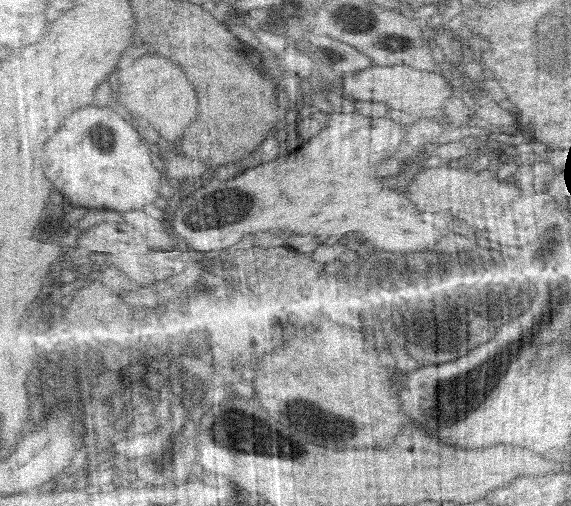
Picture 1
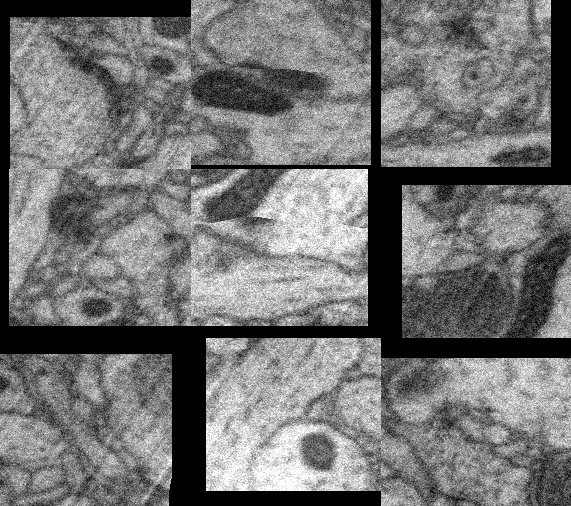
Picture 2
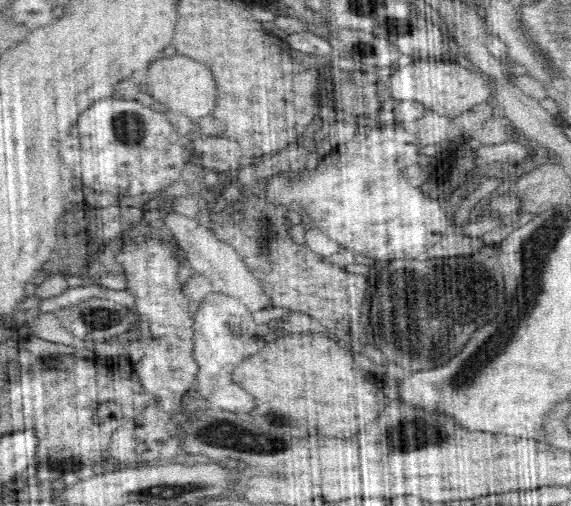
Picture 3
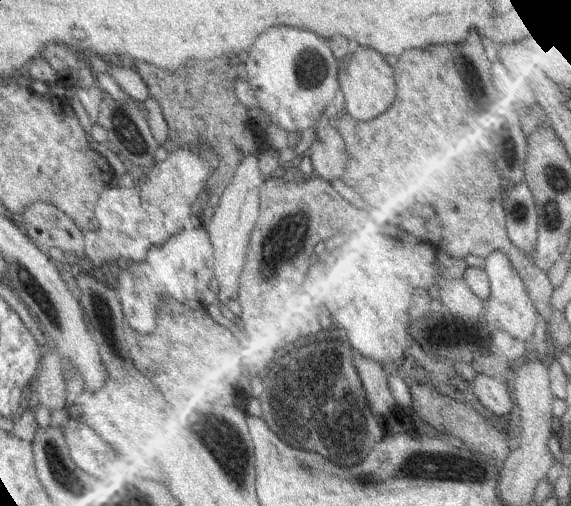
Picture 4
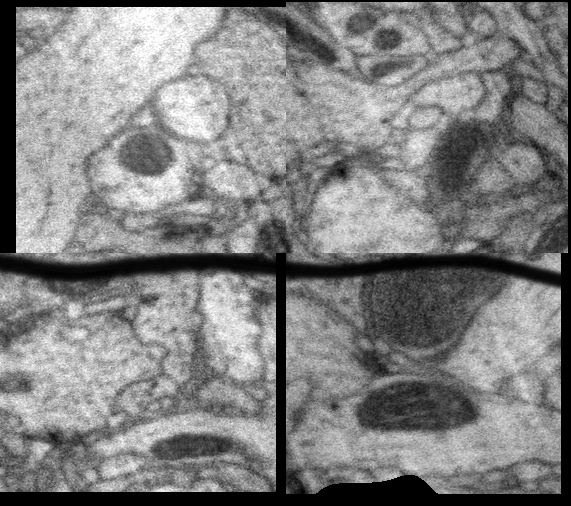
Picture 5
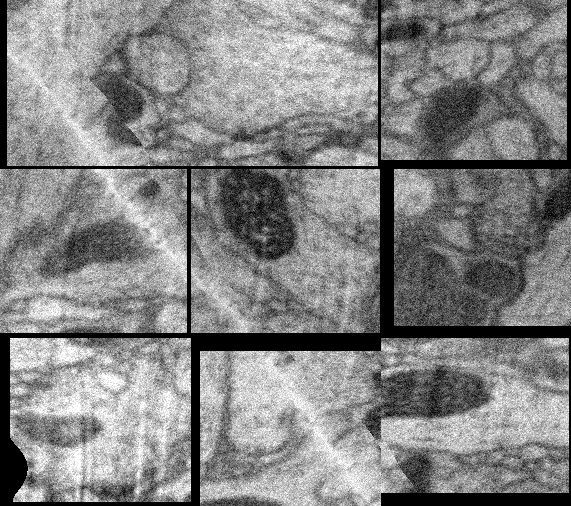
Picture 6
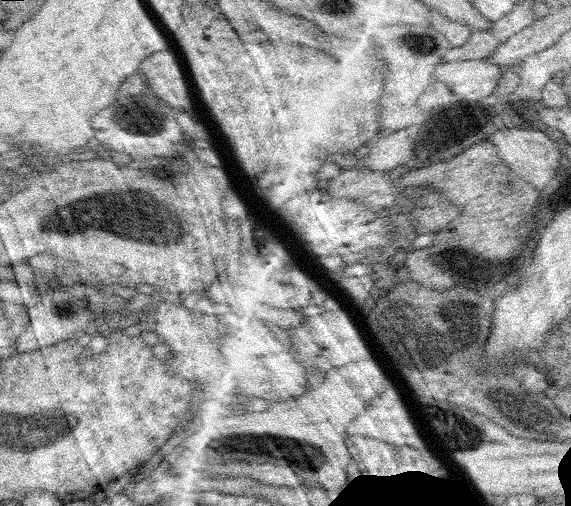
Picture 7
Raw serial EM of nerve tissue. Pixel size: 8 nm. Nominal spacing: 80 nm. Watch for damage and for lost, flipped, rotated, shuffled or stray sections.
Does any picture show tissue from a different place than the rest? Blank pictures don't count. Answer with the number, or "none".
none

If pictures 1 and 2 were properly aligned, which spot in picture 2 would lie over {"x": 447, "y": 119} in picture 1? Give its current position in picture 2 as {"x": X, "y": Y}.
{"x": 58, "y": 470}

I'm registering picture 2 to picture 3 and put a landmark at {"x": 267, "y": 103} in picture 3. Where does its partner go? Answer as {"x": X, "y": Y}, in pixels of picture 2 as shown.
{"x": 71, "y": 120}

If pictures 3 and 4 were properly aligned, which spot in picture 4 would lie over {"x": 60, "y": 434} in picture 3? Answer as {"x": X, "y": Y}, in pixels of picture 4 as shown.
{"x": 6, "y": 156}

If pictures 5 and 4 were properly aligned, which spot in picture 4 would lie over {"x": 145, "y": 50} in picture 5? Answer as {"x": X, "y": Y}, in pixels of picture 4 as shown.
{"x": 388, "y": 13}

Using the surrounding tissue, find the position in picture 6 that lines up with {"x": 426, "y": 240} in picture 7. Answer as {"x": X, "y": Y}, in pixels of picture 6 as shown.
{"x": 456, "y": 212}

